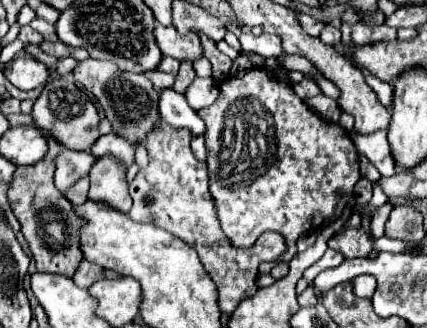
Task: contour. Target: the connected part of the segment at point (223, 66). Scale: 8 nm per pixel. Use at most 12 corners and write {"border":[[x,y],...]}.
{"border":[[201,34],[203,54],[213,64],[213,78],[229,76],[231,60],[221,54],[213,40]]}

